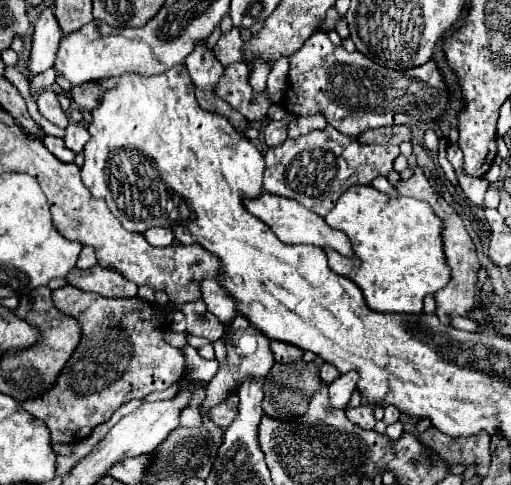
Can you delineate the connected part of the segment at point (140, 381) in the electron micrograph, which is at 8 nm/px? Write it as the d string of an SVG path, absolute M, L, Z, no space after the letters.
M65 285L57 291L53 291L53 303L59 311L65 315L73 315L83 329L83 339L79 347L75 349L71 361L61 371L55 387L41 397L41 403L23 403L23 409L27 409L31 415L41 419L49 431L53 443L67 443L73 445L79 439L85 439L93 433L93 429L105 421L111 419L111 415L125 403L133 399L145 399L153 391L163 391L183 379L185 375L185 357L183 351L177 347L171 347L165 341L167 331L167 317L165 313L153 315L139 297L129 299L107 299L97 293L81 291L79 287Z

